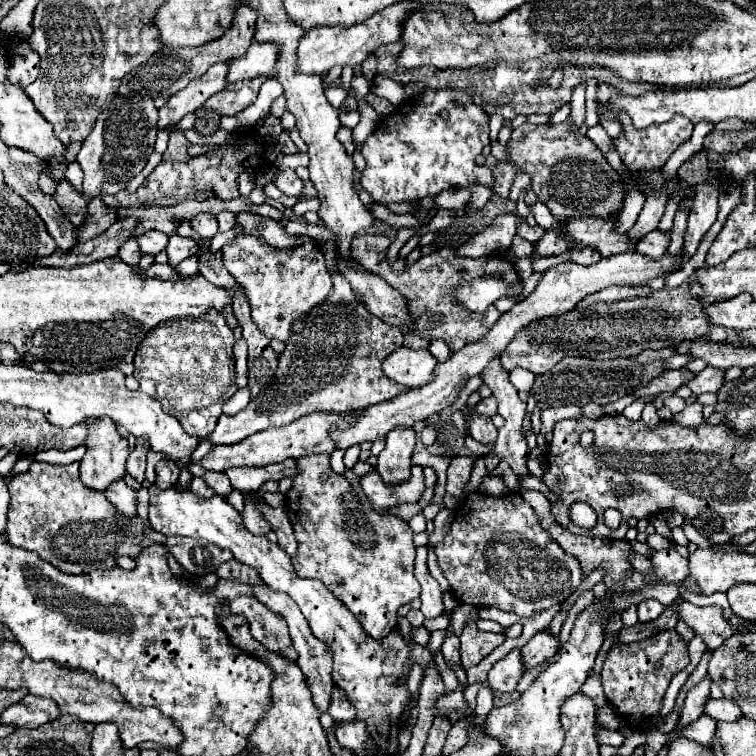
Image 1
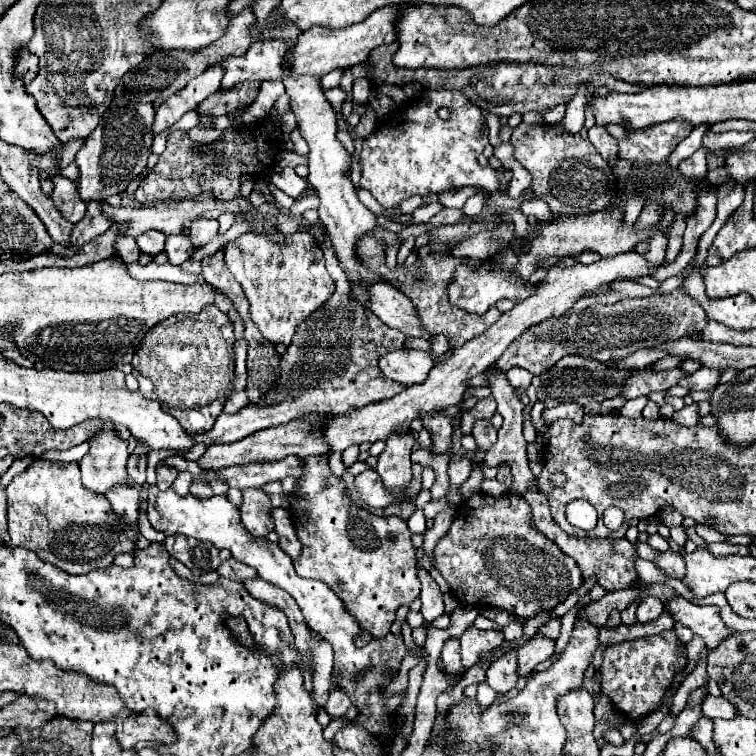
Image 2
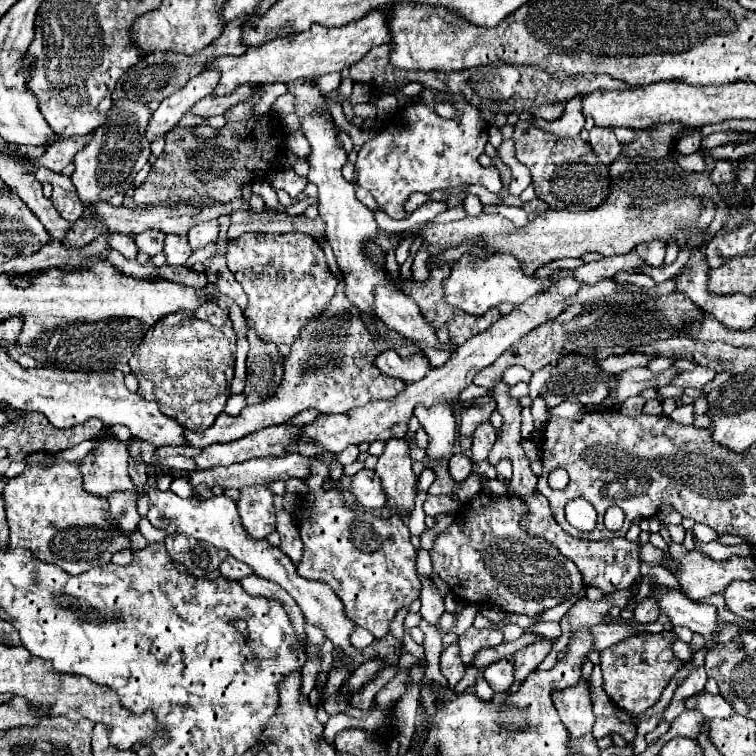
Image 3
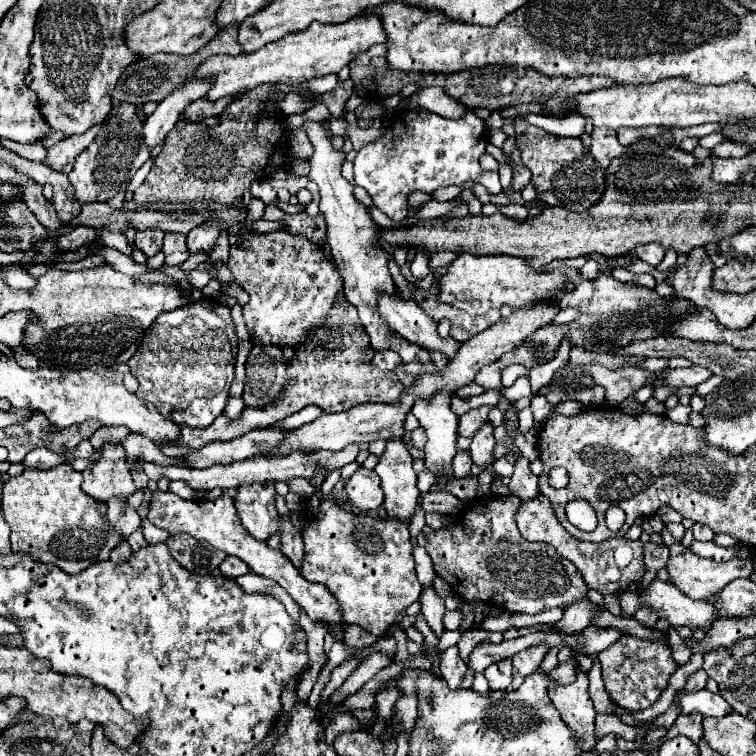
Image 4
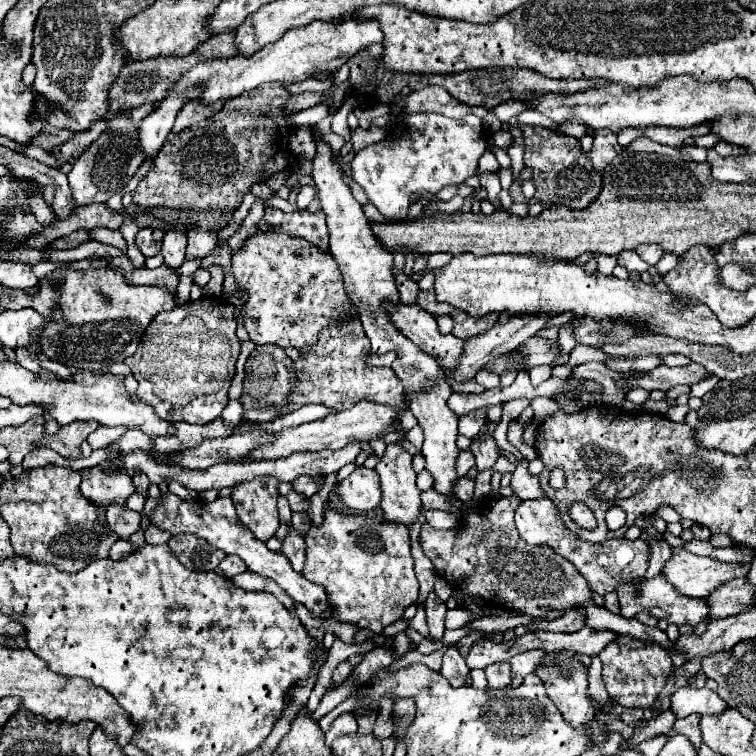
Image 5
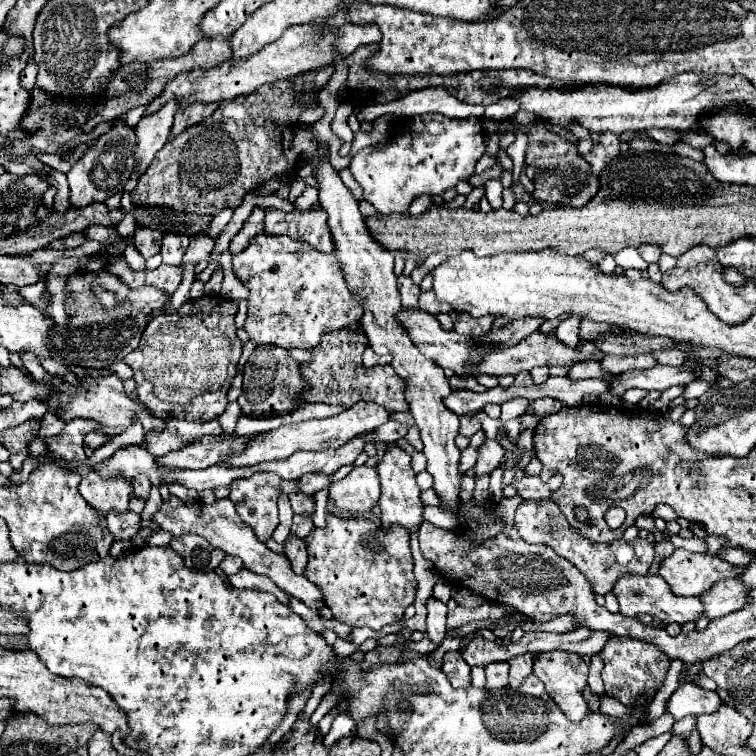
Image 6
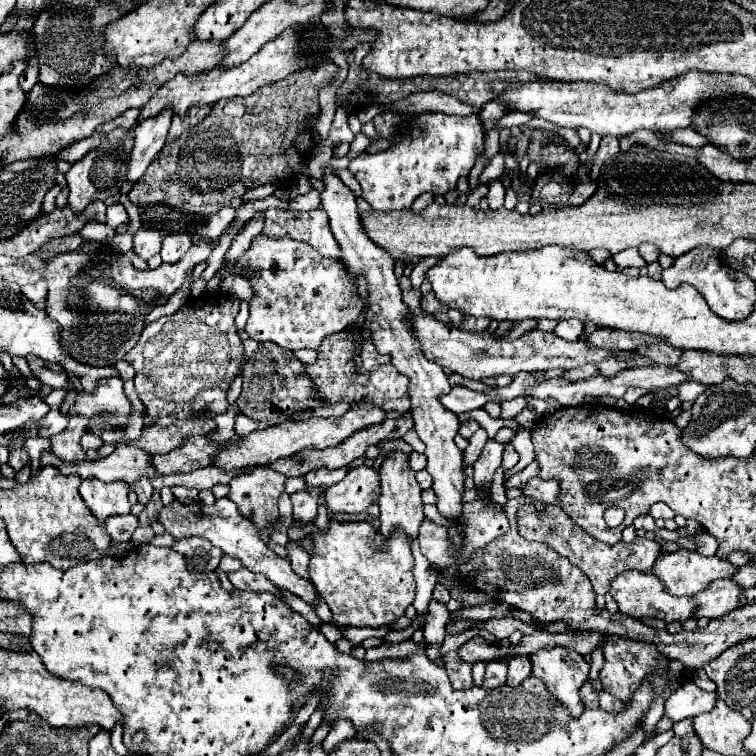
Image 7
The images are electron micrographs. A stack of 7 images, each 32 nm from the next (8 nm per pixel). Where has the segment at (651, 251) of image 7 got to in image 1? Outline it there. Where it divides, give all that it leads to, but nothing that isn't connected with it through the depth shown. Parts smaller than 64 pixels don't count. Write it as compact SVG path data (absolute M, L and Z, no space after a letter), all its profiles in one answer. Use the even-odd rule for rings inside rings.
M652 230L648 236L644 236L644 240L636 244L636 252L644 256L652 256L652 260L660 260L660 256L664 256L668 248L668 242L670 242L670 236L666 232Z

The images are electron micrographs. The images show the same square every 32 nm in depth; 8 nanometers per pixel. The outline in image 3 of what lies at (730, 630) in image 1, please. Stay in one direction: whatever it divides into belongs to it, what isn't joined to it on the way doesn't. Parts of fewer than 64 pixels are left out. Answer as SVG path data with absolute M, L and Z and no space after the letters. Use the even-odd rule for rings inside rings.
M652 584L650 598L656 600L660 614L668 616L674 626L686 626L692 632L704 634L704 638L712 642L712 634L718 630L716 606L694 602L680 590L664 584Z

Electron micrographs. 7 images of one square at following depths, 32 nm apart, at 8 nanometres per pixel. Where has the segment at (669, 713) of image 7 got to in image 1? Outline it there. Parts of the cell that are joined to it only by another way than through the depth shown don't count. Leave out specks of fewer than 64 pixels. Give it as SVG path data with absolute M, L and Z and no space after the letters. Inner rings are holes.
M708 698L706 704L704 704L704 712L714 720L728 720L728 722L738 720L742 716L740 708L728 698L720 698L720 700Z

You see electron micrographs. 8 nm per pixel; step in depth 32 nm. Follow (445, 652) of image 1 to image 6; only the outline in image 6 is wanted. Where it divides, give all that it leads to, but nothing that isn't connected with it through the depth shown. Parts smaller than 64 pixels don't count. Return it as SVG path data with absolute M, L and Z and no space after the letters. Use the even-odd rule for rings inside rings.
M446 652L444 654L444 662L442 662L442 670L446 672L450 684L454 688L468 688L472 686L472 678L470 678L470 666L464 664L460 652Z

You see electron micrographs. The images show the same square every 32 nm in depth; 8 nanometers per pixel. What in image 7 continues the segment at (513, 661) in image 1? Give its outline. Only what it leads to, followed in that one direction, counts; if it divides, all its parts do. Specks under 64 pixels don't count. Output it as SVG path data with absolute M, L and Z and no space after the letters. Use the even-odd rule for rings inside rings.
M488 662L486 666L486 676L484 676L484 682L482 682L482 688L490 690L490 688L498 688L498 686L504 686L506 684L506 664L504 662Z

